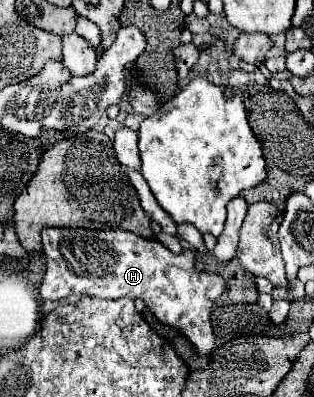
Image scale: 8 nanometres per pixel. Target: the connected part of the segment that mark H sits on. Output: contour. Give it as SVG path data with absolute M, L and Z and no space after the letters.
M43 229L43 251L47 257L47 273L41 283L41 297L55 301L69 295L89 295L99 299L119 299L119 297L131 297L131 299L143 299L143 303L155 313L155 317L179 329L185 339L193 345L195 353L199 357L207 355L215 347L215 335L211 327L211 307L221 297L221 293L227 289L227 281L221 275L207 273L195 269L195 253L191 249L185 249L181 253L169 251L161 241L157 239L145 239L131 231L95 231L95 229Z

